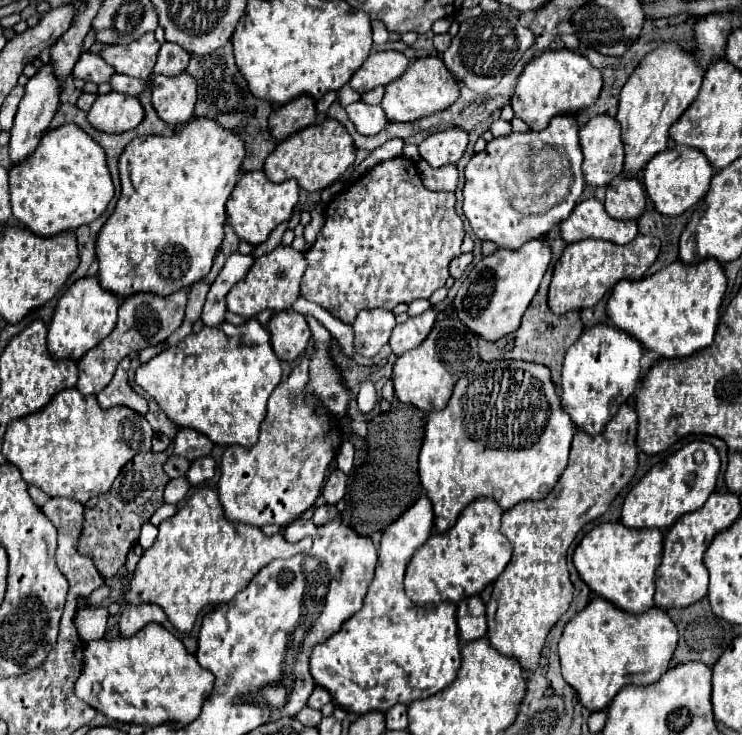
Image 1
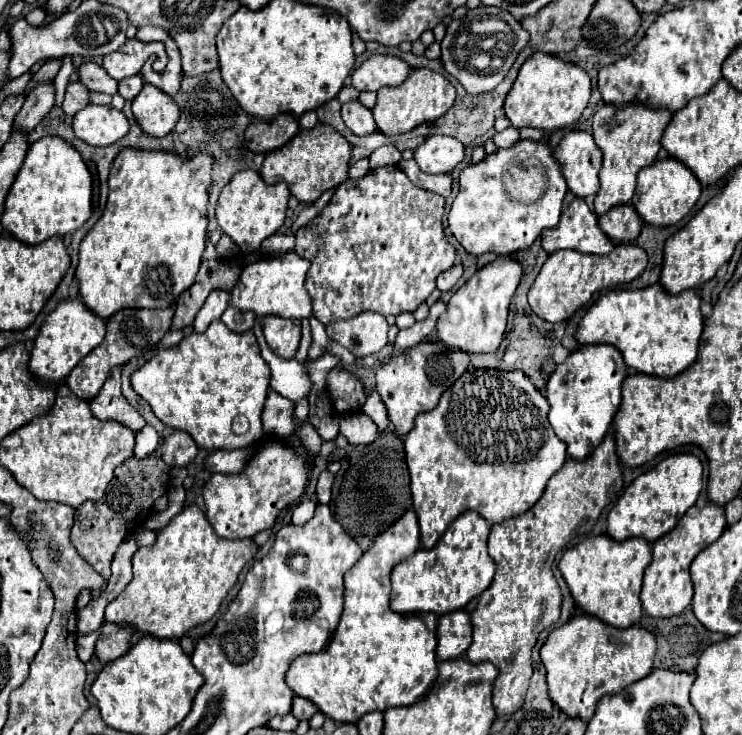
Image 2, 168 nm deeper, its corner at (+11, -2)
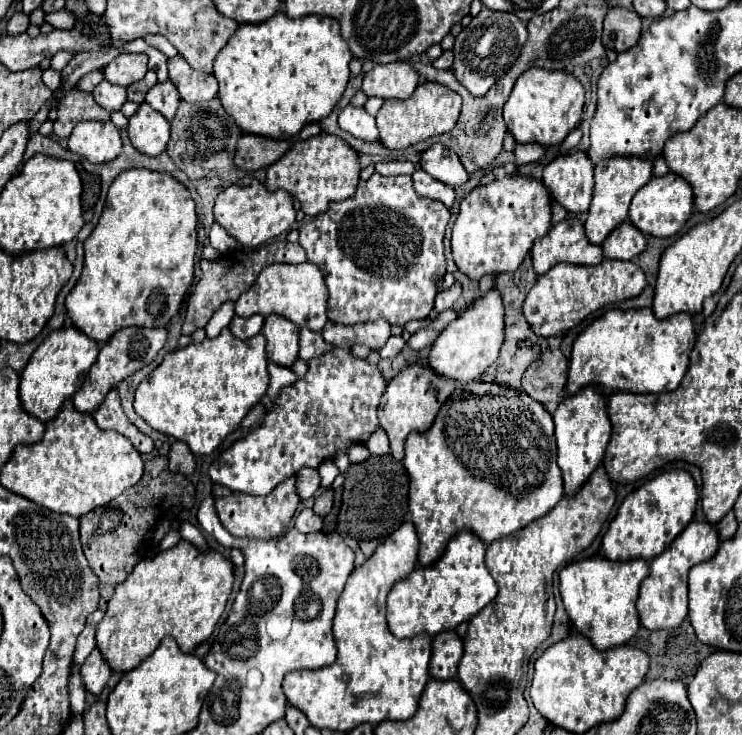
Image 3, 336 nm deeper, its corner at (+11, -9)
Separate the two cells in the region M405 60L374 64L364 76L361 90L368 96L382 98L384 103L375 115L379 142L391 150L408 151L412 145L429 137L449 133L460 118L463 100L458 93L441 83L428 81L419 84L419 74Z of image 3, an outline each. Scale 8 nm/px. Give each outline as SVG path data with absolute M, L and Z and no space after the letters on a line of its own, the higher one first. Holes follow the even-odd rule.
M405 60L374 64L373 69L364 76L361 90L368 96L383 100L408 99L419 85L419 74Z
M428 81L419 84L408 99L384 100L375 115L379 142L391 150L408 151L412 145L429 137L449 133L460 118L463 100L458 93L441 83Z

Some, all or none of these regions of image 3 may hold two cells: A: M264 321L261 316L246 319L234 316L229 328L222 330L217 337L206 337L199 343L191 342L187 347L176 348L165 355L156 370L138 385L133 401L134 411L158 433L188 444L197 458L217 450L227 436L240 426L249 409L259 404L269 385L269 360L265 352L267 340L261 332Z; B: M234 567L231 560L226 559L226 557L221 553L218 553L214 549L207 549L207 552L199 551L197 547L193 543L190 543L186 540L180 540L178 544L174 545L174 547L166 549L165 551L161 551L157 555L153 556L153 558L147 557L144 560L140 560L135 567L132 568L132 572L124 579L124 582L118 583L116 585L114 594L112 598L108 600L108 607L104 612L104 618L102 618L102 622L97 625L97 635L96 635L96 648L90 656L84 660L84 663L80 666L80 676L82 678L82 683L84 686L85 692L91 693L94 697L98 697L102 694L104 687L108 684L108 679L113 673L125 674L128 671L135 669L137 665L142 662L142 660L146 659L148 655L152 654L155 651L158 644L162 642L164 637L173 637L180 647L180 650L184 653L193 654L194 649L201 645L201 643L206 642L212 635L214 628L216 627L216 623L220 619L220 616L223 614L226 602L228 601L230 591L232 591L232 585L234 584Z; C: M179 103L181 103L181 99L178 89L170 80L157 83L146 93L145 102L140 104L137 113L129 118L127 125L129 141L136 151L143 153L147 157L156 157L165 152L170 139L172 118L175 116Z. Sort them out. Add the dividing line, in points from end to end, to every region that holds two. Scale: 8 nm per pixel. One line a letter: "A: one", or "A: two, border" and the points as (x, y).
A: two, border (229, 328), (233, 334), (240, 338), (248, 338), (260, 332)
B: two, border (96, 647), (104, 660), (112, 673)
C: two, border (145, 102), (158, 112), (170, 122)

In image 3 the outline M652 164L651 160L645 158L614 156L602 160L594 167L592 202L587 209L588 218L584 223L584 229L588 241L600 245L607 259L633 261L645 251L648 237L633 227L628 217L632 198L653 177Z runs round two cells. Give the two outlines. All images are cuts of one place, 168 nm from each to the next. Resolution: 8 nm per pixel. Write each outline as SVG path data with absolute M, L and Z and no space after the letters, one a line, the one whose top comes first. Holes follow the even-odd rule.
M614 156L595 165L592 202L590 208L587 209L588 218L584 223L586 238L590 243L601 246L606 237L616 229L616 226L628 220L632 198L653 177L652 164L651 160L645 158Z
M627 220L602 242L602 252L607 259L633 261L645 251L647 240L648 237Z

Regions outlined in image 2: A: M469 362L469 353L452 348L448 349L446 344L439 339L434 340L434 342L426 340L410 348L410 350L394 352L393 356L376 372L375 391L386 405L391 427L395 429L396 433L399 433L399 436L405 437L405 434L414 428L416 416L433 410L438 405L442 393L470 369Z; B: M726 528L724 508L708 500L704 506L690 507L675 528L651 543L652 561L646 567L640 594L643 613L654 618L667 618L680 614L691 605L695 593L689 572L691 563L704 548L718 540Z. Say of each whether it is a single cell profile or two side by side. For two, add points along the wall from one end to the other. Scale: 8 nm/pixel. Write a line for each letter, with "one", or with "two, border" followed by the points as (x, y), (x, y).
A: one
B: one

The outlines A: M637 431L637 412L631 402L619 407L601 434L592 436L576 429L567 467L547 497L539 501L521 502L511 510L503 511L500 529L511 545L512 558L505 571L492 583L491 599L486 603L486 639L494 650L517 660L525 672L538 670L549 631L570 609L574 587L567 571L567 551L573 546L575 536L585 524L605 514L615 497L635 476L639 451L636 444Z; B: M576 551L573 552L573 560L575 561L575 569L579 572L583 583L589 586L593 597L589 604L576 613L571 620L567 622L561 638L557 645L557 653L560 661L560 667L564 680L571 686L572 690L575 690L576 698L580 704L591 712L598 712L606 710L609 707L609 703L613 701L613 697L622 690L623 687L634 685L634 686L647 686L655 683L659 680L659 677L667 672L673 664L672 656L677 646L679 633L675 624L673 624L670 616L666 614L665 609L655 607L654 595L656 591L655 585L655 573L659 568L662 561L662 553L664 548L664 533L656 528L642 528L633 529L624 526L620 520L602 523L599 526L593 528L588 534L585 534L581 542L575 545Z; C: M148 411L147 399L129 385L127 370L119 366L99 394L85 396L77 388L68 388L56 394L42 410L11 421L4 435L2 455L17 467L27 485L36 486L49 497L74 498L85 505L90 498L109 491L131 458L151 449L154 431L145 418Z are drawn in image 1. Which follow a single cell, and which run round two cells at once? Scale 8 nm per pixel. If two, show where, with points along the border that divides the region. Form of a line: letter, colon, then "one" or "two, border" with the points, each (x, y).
A: one
B: two, border (593, 596), (600, 596), (630, 613), (641, 613), (651, 606), (654, 607)
C: two, border (96, 395), (97, 402), (105, 409), (118, 404), (125, 405), (144, 416)

